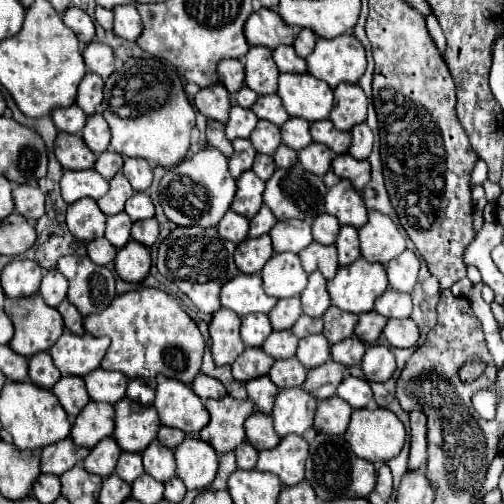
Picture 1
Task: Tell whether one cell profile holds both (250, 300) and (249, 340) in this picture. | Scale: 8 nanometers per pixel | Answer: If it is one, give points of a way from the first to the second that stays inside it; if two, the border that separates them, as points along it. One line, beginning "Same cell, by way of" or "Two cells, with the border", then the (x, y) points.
Two cells, with the border (241, 317), (253, 313), (262, 313), (268, 315)

